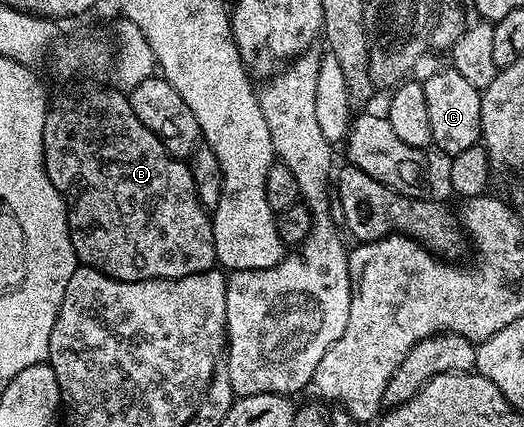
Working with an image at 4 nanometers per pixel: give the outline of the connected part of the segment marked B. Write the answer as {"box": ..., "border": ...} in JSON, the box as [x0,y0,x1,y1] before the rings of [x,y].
{"box":[42,85,217,281],"border":[[[96,85],[93,89],[80,89],[77,93],[68,93],[57,101],[55,98],[44,120],[42,147],[46,175],[50,175],[50,183],[54,183],[54,187],[64,196],[64,202],[68,205],[70,239],[74,243],[76,259],[81,266],[96,269],[99,273],[104,273],[107,277],[113,277],[119,281],[149,281],[150,279],[178,279],[186,275],[198,275],[217,264],[212,219],[209,210],[201,205],[194,191],[194,179],[192,172],[188,169],[188,161],[169,155],[166,147],[162,147],[162,143],[154,135],[154,131],[150,131],[150,127],[146,127],[142,119],[134,115],[134,107],[130,107],[127,96],[121,90]]]}

